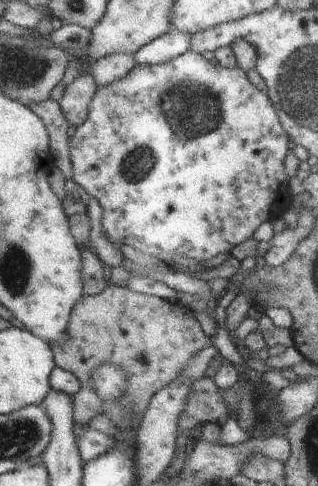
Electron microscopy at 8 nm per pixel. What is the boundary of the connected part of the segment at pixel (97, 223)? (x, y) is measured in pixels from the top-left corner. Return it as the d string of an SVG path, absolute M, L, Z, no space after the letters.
M90 197L87 202L86 213L90 217L88 248L95 253L108 269L115 267L117 264L130 264L124 260L121 251L118 252L104 237L101 227L102 209L95 198Z

